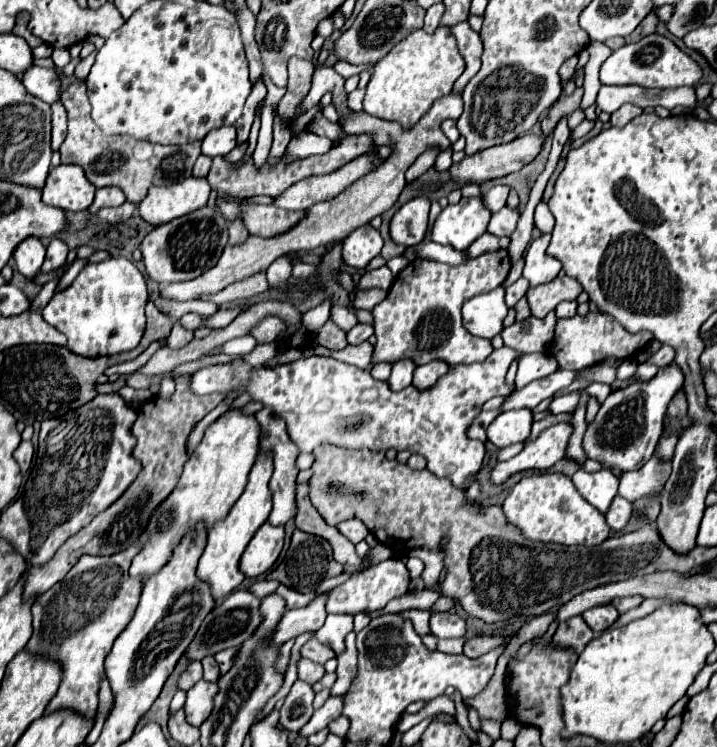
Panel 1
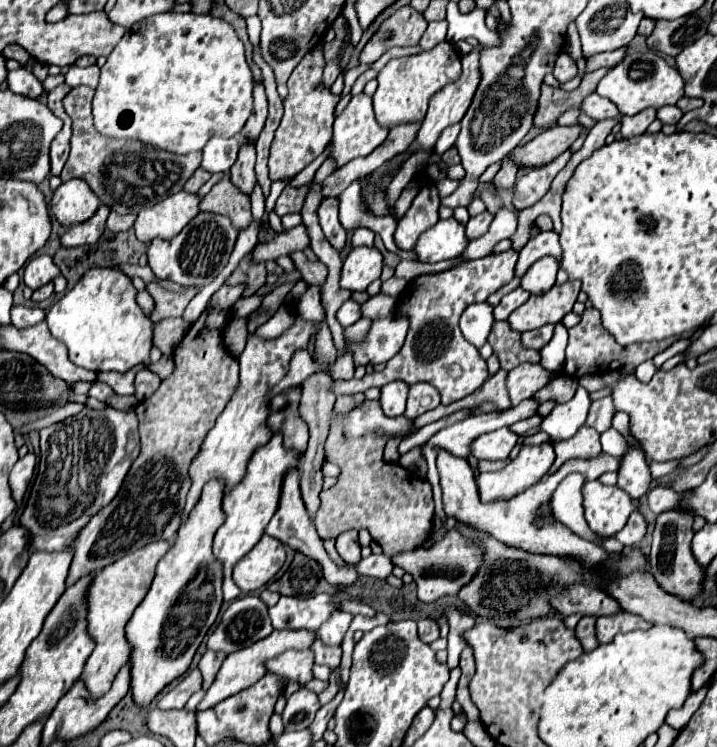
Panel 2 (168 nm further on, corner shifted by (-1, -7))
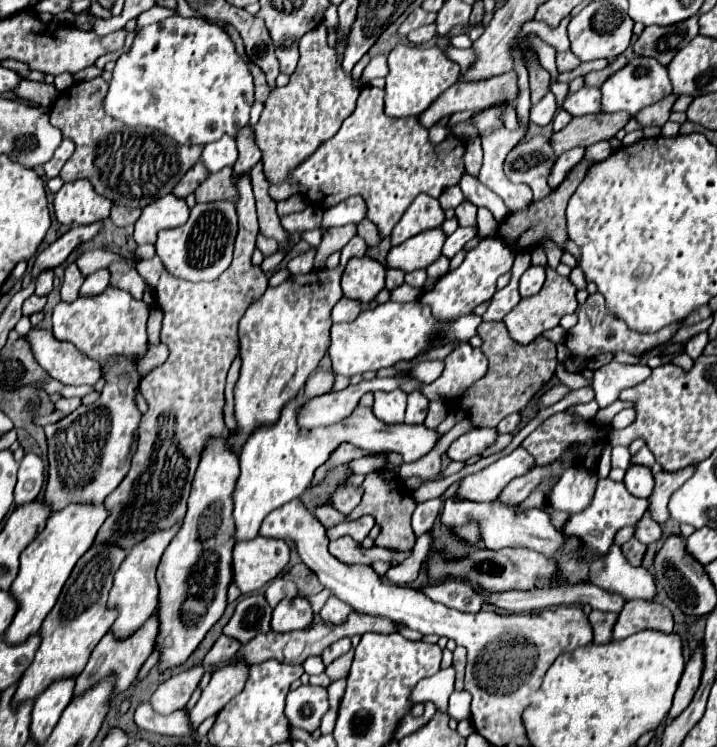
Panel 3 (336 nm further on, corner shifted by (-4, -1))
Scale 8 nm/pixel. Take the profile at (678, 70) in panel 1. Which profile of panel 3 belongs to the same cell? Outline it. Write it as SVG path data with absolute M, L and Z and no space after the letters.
M634 57L624 69L614 73L606 83L602 85L602 109L604 113L616 113L616 111L626 111L630 115L636 115L640 109L664 99L666 95L672 93L672 85L668 81L668 69L660 65L656 59L648 57Z

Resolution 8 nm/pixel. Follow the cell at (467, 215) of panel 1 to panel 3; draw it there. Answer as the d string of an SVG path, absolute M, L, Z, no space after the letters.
M432 229L410 237L402 245L390 249L384 267L386 269L400 269L404 273L412 273L416 269L426 269L440 257L440 249L446 241L442 229Z

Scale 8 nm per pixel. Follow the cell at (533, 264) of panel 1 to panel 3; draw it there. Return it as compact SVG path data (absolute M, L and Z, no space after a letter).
M528 267L524 275L520 277L520 297L536 295L546 279L546 269L544 267Z

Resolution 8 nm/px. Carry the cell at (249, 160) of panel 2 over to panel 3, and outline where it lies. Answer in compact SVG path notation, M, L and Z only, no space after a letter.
M244 175L236 183L238 187L238 237L236 237L236 247L234 247L234 261L224 271L216 281L212 283L192 283L184 281L178 277L172 277L160 257L152 257L148 261L138 261L136 271L146 279L148 285L156 291L156 301L160 309L164 311L164 321L162 321L162 333L160 341L168 345L168 359L152 369L142 381L140 381L140 393L148 403L148 411L142 415L142 421L138 425L138 447L136 453L132 455L132 465L124 481L106 497L104 505L110 511L108 519L100 527L96 535L96 543L108 541L116 543L124 549L132 549L132 545L140 543L144 537L150 533L170 527L178 521L184 519L186 515L186 501L190 495L190 483L194 479L194 471L200 461L200 453L204 443L212 437L218 437L226 431L224 425L224 381L226 373L238 355L238 321L242 319L244 311L252 301L256 301L268 287L268 277L260 267L254 267L250 263L252 253L254 253L254 241L258 235L258 219L256 219L256 201L252 195L252 185L250 177Z

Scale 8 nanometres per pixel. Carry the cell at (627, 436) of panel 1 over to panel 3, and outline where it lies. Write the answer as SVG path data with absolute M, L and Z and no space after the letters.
M632 465L626 469L626 477L624 477L624 485L626 489L634 495L634 497L642 497L648 499L654 487L654 479L648 467L644 465Z

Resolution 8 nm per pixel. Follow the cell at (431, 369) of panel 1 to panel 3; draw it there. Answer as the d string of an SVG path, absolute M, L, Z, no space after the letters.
M420 391L410 393L408 395L408 409L406 409L406 423L420 425L420 423L424 423L426 413L428 413L428 399Z

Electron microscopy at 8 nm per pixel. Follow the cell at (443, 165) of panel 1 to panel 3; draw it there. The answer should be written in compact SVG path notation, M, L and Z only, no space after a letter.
M422 193L414 199L410 209L402 215L398 225L392 229L390 241L392 241L392 245L400 245L406 239L410 239L422 231L440 227L442 223L444 223L444 211L442 211L440 203Z

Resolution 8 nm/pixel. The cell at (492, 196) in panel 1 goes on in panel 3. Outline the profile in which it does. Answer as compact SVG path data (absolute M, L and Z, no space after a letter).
M458 227L446 241L444 241L444 249L442 249L442 255L444 257L448 257L448 259L452 259L470 239L474 239L476 237L476 233L478 233L478 229L476 227L468 227L468 229L462 229L462 227Z

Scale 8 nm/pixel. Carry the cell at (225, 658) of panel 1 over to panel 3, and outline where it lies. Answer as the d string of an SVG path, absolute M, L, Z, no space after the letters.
M240 661L238 665L218 669L212 675L210 685L202 691L200 701L190 711L188 721L192 721L192 729L196 731L204 719L218 713L234 695L238 695L246 683L246 677L248 677L248 665L244 665L244 661Z

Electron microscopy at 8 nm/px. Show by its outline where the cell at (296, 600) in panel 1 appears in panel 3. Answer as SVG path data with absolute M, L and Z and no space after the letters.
M304 597L282 599L274 607L274 615L272 615L274 631L286 633L286 631L296 631L296 629L306 629L310 623L312 623L312 609Z

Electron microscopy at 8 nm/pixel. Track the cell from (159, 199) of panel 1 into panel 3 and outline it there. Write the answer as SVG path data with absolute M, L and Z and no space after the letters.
M172 193L162 197L160 201L150 203L148 207L144 207L140 219L136 221L134 241L138 245L156 243L158 231L184 225L188 221L188 213L190 213L190 209L188 209L186 201L174 197Z

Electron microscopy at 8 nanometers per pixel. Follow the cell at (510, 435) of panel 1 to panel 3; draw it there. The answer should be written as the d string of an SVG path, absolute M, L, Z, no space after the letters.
M472 429L458 437L446 451L452 461L466 461L474 455L480 455L488 445L496 441L496 429Z

